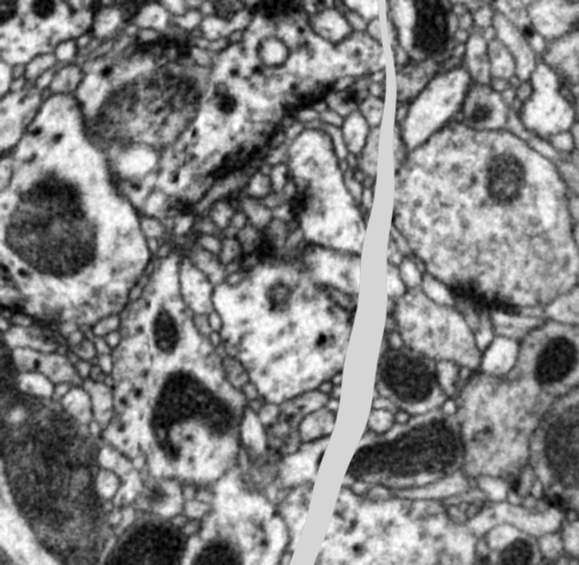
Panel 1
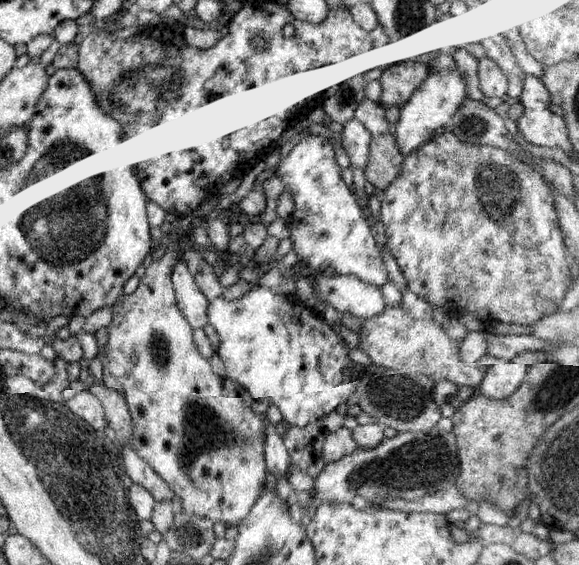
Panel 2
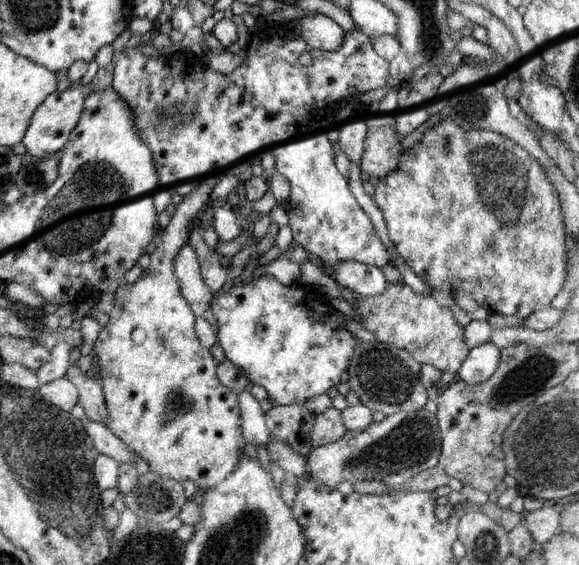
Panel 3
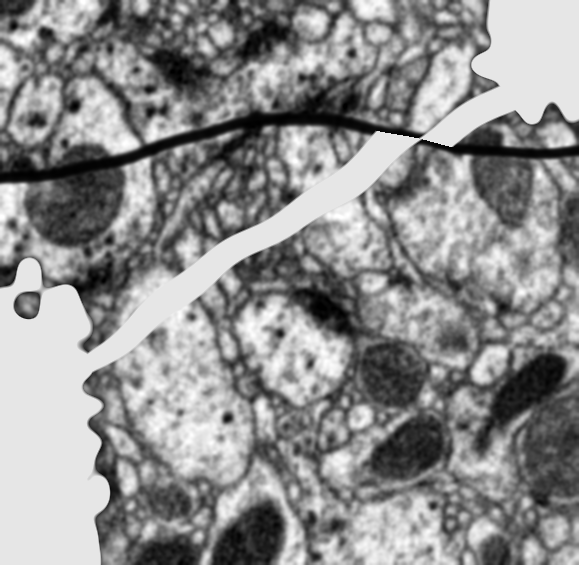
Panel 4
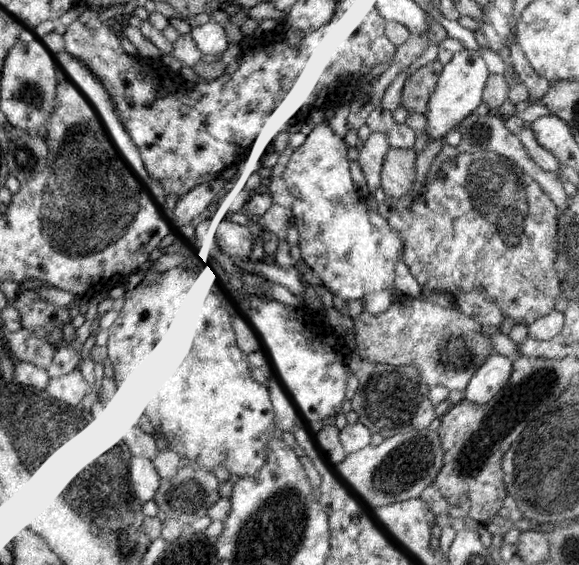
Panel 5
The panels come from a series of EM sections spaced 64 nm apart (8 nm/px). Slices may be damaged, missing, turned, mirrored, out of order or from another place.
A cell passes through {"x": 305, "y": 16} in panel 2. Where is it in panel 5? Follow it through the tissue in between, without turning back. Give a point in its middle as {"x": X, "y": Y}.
{"x": 311, "y": 12}

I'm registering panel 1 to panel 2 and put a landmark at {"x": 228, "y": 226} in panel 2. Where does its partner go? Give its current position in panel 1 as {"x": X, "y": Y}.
{"x": 237, "y": 211}

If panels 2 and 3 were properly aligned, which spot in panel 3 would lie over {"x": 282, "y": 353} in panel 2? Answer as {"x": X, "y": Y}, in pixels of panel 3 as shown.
{"x": 288, "y": 336}

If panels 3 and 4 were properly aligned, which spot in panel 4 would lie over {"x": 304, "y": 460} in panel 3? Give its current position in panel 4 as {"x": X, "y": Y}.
{"x": 310, "y": 467}

